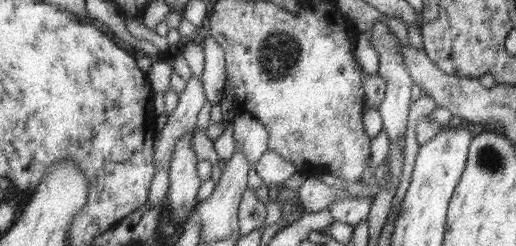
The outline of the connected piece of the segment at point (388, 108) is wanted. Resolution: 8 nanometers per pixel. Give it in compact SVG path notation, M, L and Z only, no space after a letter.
M376 22L371 31L372 45L378 49L380 53L379 74L382 75L388 84L386 97L378 110L383 118L384 130L390 136L391 144L402 144L404 146L404 138L408 132L408 118L410 118L410 104L413 104L413 88L415 85L410 71L404 62L404 52L400 50L400 42L390 32L390 28L386 22Z

